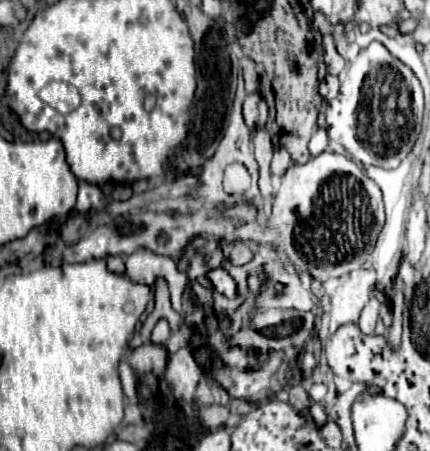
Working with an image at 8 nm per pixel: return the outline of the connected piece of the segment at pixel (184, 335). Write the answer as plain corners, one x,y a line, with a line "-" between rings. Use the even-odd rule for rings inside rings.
184,323
176,333
170,335
170,339
166,341
166,349
168,353
176,353
180,347
186,347
188,345
188,339
190,339
190,327

